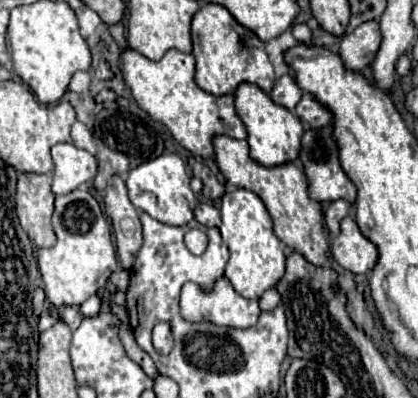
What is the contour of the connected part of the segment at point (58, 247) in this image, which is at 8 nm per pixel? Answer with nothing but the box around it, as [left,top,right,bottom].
[37,189,117,307]

